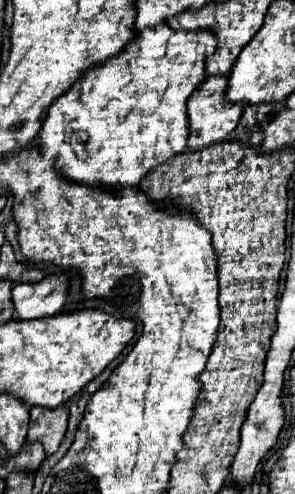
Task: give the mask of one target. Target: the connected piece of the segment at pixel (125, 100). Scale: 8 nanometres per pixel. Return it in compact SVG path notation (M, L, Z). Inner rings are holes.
M167 19L159 21L141 31L121 55L109 59L95 69L89 69L67 93L63 93L47 113L43 127L39 131L37 147L43 157L55 157L55 171L61 173L65 179L85 185L85 187L135 187L141 179L157 165L177 157L185 151L189 123L187 123L187 99L197 89L197 85L205 79L205 57L215 49L215 37L209 31L173 31L167 27ZM83 131L89 135L85 141L85 159L79 159L69 141L71 135Z

